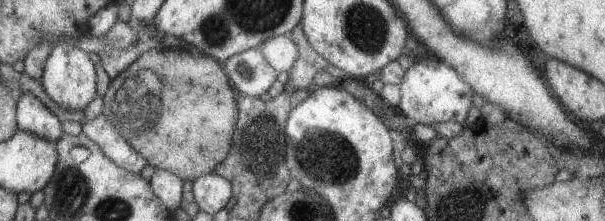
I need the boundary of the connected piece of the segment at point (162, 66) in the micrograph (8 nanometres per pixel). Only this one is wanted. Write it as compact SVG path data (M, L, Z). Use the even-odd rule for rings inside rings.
M164 47L145 49L129 68L111 79L102 115L149 165L177 174L184 182L193 182L199 176L214 173L215 166L227 158L237 124L237 96L221 66L223 64L215 58L199 51Z

